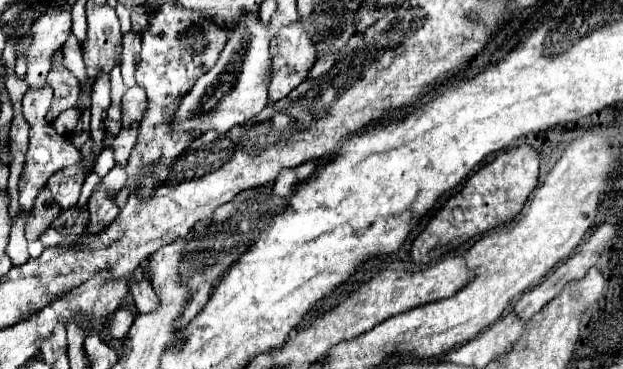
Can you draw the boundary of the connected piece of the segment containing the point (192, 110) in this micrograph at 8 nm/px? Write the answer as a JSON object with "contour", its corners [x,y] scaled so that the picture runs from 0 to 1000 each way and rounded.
{"contour":[[[393,43],[380,76],[368,87],[364,125],[358,130],[348,173],[323,206],[313,233],[294,260],[287,298],[281,304],[281,347],[287,352],[348,352],[348,358],[364,358],[380,336],[393,336],[400,320],[416,309],[429,287],[429,238],[432,238],[432,163],[435,163],[435,98],[432,98],[432,60],[422,60],[419,43]]]}

